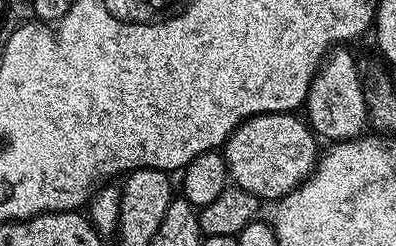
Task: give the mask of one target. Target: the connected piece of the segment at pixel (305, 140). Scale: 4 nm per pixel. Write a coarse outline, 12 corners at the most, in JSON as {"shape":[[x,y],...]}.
{"shape":[[300,115],[244,120],[223,145],[228,179],[279,201],[313,173]]}

